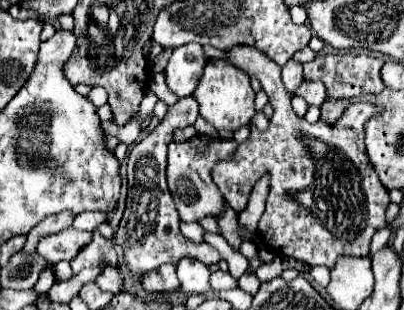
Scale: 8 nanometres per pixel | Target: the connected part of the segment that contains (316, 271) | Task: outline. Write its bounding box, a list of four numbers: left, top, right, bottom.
[311,267,331,287]

